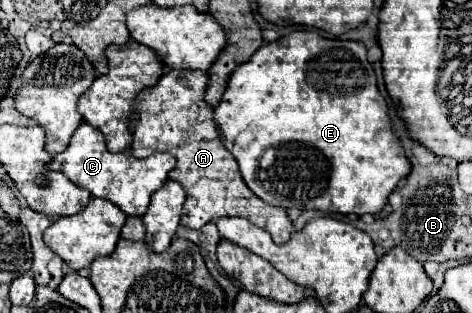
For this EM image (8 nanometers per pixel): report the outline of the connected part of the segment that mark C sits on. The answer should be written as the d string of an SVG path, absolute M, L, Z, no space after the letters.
M81 123L79 129L73 133L69 147L55 155L49 163L49 169L65 173L75 185L87 189L93 197L107 199L115 203L127 215L145 215L149 207L151 195L165 185L169 179L167 173L175 167L175 157L171 153L155 153L145 159L137 159L131 151L111 153L105 145L105 137L99 129L89 123Z

